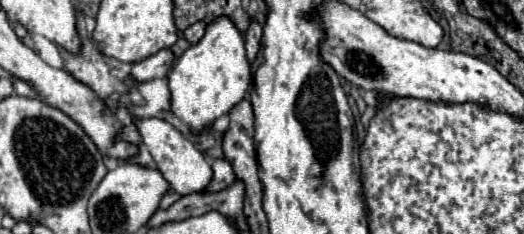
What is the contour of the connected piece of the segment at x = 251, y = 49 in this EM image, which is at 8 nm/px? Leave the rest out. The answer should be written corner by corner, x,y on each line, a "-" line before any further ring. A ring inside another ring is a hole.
252,23
248,33
246,33
246,55
248,55
248,61
254,63
258,51
260,51
260,39
262,39
262,25
260,23

